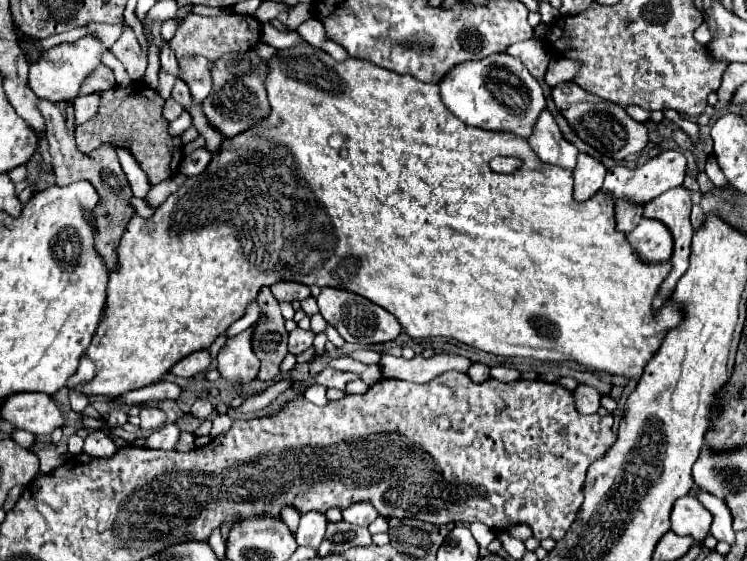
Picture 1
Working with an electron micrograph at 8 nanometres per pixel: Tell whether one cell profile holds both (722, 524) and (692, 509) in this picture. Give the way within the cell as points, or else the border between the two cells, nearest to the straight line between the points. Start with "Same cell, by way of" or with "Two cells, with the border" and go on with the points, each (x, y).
Two cells, with the border (690, 494), (692, 494), (693, 497), (696, 497), (701, 502), (701, 505), (704, 505), (713, 514), (714, 521), (712, 524), (711, 534)

